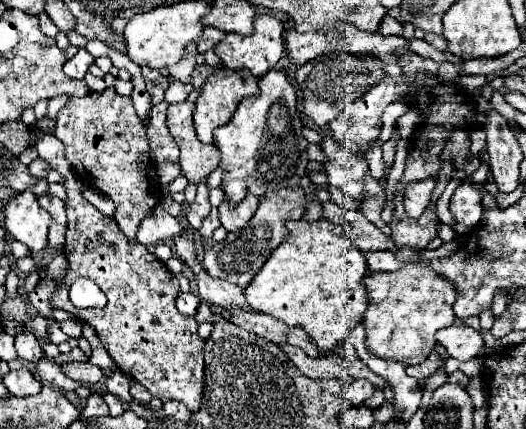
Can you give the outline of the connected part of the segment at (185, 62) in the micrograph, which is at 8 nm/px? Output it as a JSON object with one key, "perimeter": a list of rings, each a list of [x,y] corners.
{"perimeter":[[[191,45],[191,47],[187,47],[185,55],[181,57],[181,61],[169,67],[169,73],[171,73],[171,77],[173,77],[175,81],[189,83],[189,81],[191,81],[191,75],[193,75],[193,69],[197,67],[197,61],[195,61],[195,57],[197,57],[197,47],[193,47],[193,45]]]}

